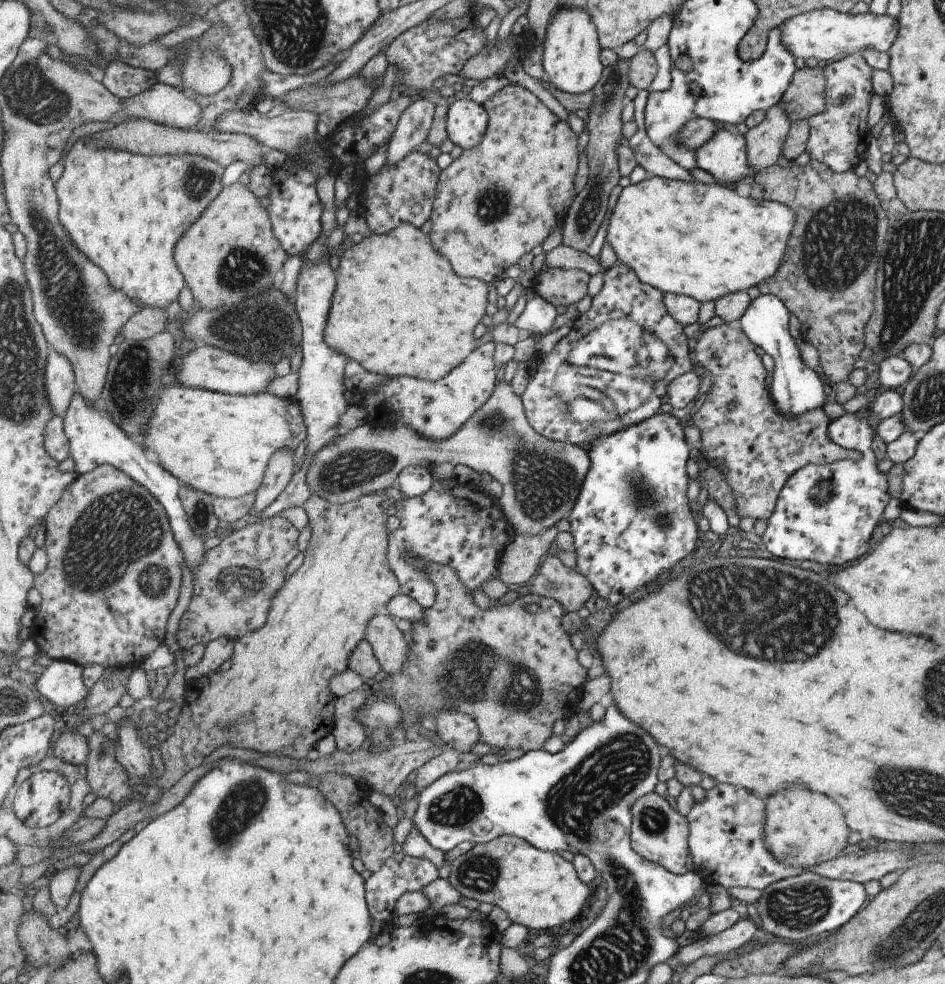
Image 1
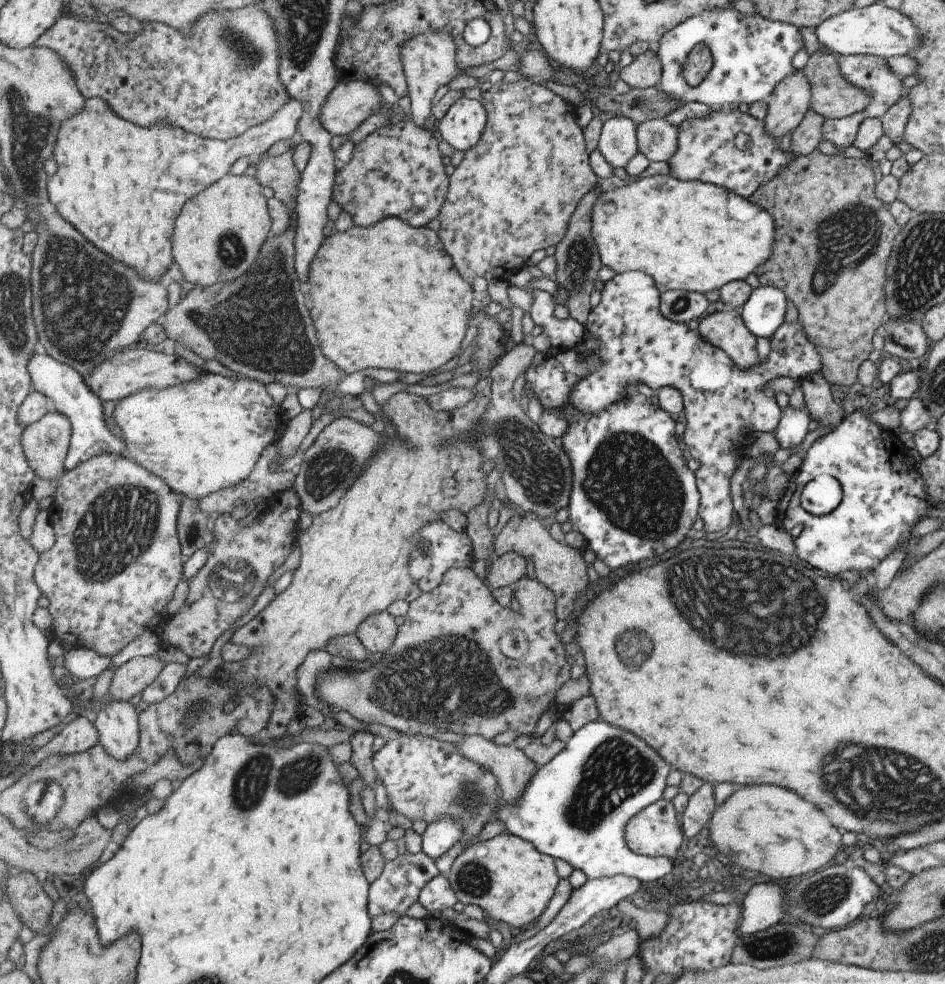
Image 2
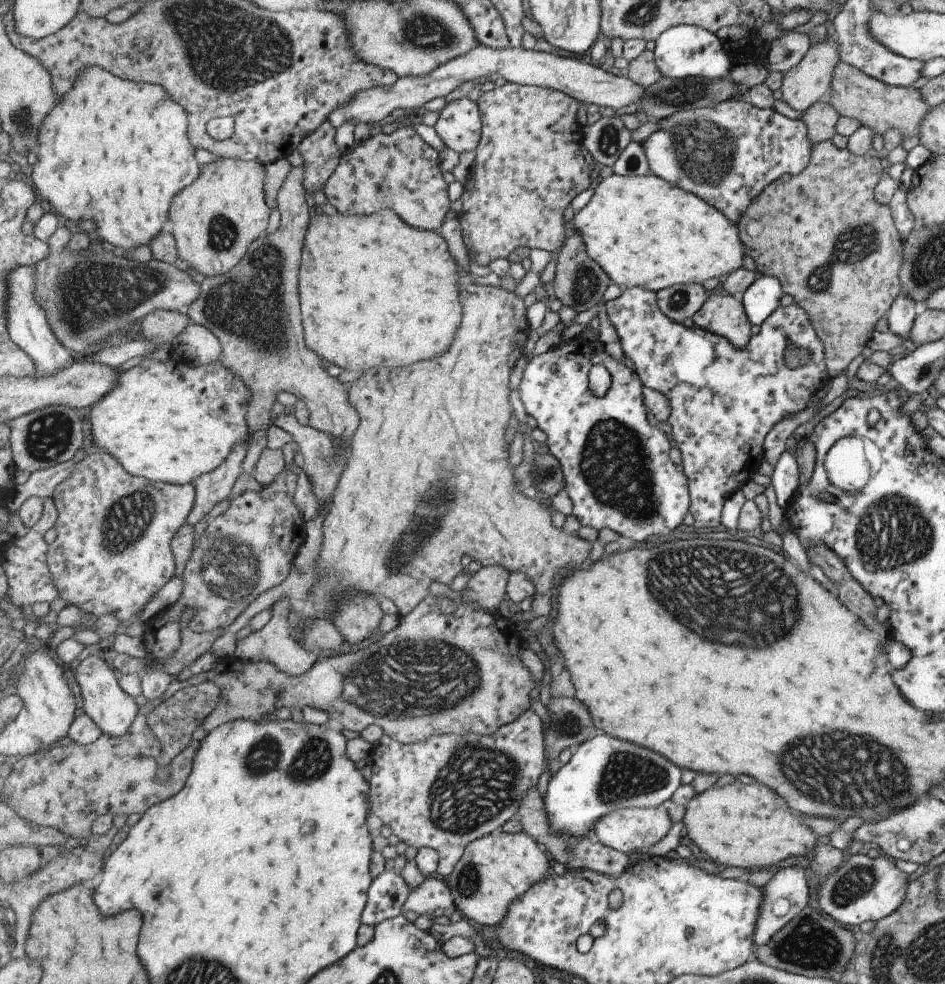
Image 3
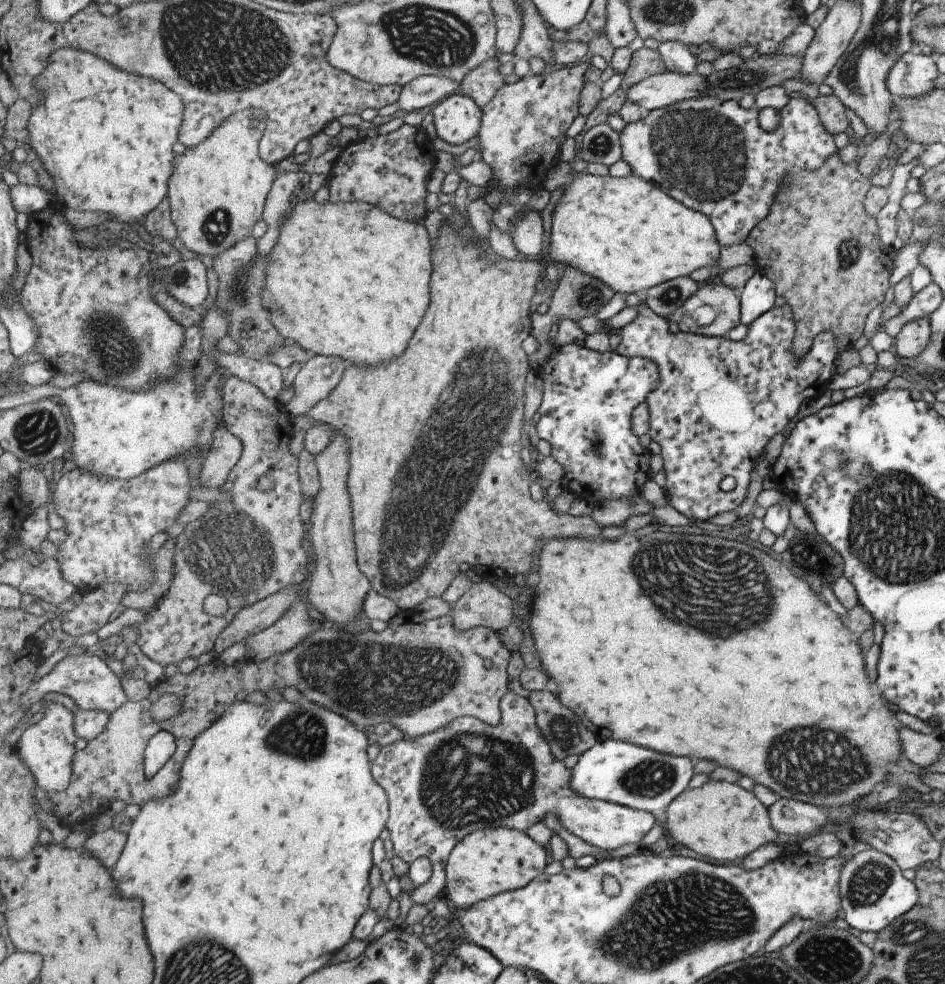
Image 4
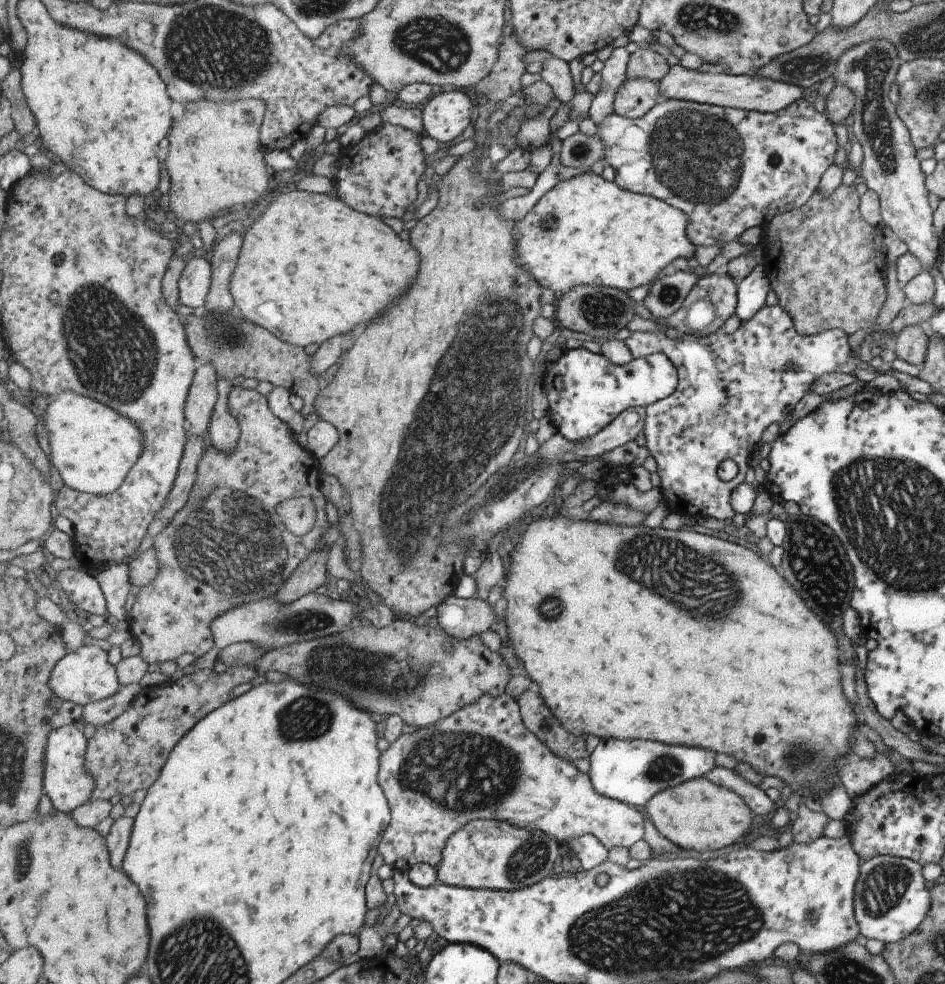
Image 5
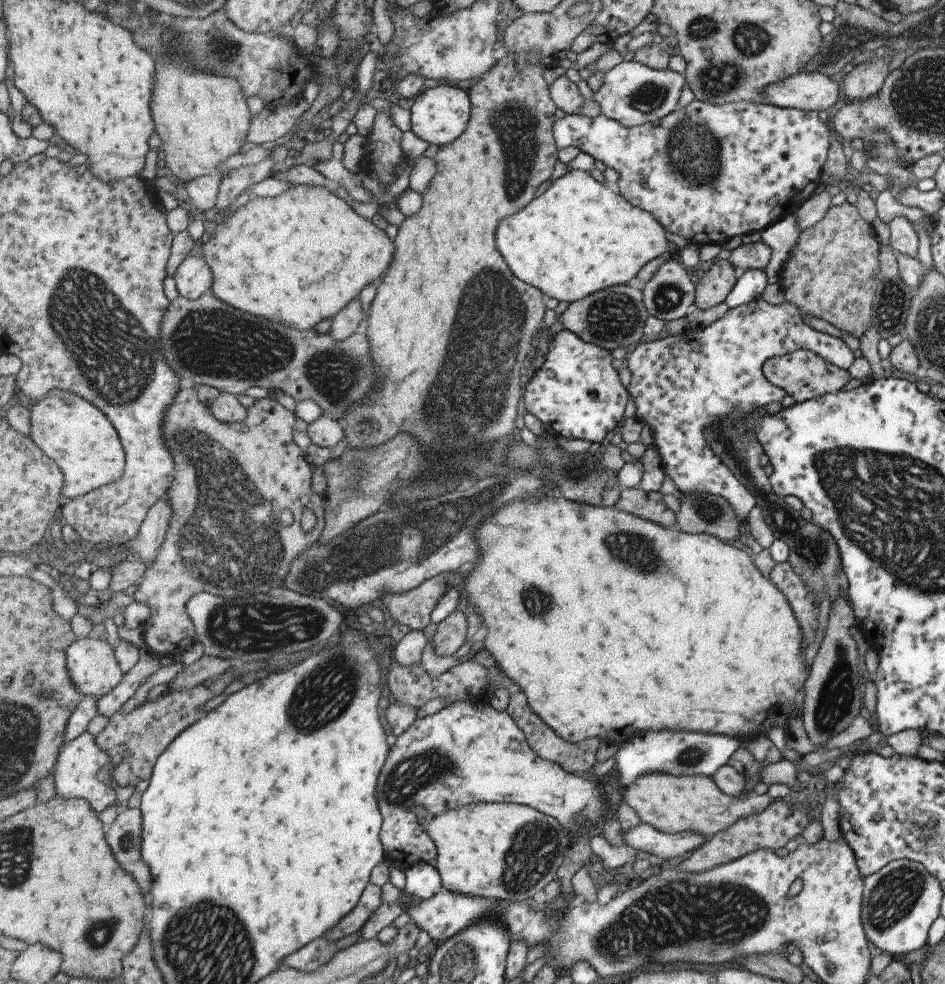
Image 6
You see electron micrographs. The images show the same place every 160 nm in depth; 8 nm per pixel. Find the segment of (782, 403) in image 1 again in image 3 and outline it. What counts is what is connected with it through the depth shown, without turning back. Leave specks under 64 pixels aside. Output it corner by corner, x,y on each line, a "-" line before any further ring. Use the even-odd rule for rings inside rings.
769,274
759,275
742,292
740,299
747,320
757,326
777,307
795,303
789,294
782,292
779,281
-
784,450
770,475
775,502
783,510
786,510
796,494
797,478
799,470
795,457

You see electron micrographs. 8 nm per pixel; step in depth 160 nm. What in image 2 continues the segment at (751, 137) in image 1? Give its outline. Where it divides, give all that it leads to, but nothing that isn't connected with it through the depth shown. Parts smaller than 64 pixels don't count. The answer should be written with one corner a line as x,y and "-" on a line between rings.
801,71
787,75
773,87
768,96
764,122
764,132
776,141
793,130
807,109
810,108
810,86
807,77

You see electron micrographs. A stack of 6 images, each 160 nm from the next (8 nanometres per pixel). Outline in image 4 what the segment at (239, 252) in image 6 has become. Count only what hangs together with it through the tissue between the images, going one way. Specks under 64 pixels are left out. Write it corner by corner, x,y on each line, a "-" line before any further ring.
314,197
295,202
291,212
286,216
280,228
280,235
274,249
268,254
270,261
267,270
267,291
264,292
264,306
272,313
276,329
282,333
287,342
301,346
305,351
315,355
340,356
353,365
380,365
402,357
408,350
409,343
423,322
423,314
431,302
431,274
433,274
433,256
431,256
431,238
427,228
421,222
399,220
379,207
373,207
365,201
352,203
325,204
317,202

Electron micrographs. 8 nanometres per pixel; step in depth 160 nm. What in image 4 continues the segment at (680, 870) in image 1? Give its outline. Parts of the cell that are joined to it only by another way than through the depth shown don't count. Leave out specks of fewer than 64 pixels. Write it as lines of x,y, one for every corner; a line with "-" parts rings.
509,691
500,707
503,719
497,726
472,716
460,716
447,727
428,735
399,739
385,745
372,763
373,776
386,790
390,800
387,828
396,856
409,865
414,860
427,857
434,866
432,879
411,894
412,904
429,904
443,888
447,889
448,860
452,850
467,835
481,829
509,827
524,831
539,824
547,814
554,814
560,824
586,843
613,850
632,842
639,845
655,826
657,818
649,811
580,795
572,787
573,768
567,768
552,753
548,737
537,726
535,707
527,698

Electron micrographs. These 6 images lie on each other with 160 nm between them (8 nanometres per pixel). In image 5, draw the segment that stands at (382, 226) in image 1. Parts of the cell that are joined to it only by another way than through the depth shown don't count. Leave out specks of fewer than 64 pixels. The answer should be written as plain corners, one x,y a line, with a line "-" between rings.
384,123
377,132
365,134
347,152
355,152
355,156
353,156
353,164
349,168
343,168
345,175
340,170
340,177
335,181
339,198
343,199
350,207
375,217
401,219
405,216
408,218
407,208
419,196
417,184
419,184
419,180
425,178
423,173
425,172
425,156
421,154
421,148
419,148
419,135
405,128

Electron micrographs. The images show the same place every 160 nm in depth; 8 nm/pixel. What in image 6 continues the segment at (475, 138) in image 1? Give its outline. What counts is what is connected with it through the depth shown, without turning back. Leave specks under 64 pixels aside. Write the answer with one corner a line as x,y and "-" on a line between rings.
450,83
431,86
418,96
412,106
413,130
420,139
439,148
456,143
472,120
472,97
463,88
453,88

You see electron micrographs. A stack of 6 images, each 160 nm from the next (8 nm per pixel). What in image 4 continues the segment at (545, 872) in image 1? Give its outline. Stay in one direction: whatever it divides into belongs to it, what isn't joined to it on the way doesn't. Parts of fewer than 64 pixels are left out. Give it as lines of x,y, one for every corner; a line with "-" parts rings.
509,827
488,828
467,835
452,850
448,860
447,899
455,908
470,909
475,903
484,902
502,892
527,887
547,864
547,846
535,842
529,834

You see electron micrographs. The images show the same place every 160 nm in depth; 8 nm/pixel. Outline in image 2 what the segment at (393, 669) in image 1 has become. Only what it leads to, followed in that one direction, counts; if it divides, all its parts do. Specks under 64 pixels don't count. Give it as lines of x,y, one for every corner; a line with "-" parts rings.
381,611
369,615
360,624
356,635
369,654
380,652
383,655
393,646
399,629
395,617
388,611

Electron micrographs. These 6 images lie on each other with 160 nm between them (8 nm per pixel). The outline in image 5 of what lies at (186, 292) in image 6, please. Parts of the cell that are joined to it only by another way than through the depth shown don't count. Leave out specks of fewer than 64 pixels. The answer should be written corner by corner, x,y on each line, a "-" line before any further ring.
195,255
186,264
179,281
180,302
190,307
203,307
208,302
212,285
212,263

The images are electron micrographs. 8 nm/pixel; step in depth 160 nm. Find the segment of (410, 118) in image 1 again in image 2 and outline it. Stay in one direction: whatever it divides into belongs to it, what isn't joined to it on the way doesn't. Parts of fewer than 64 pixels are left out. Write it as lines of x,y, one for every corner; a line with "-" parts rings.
432,30
410,38
400,48
404,60
405,74
410,88
411,116
416,125
425,124
433,114
433,98
441,86
448,85
460,72
457,66
458,46
449,31

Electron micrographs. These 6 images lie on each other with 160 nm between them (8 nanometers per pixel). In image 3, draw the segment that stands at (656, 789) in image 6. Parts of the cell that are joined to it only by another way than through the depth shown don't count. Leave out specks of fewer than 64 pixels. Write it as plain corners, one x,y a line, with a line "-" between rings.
729,784
729,786
712,786
703,792
694,794
691,800
684,806
684,814
681,818
687,832
687,838
692,842
692,850
697,855
705,856
716,864
723,866
735,866
735,868
771,868
777,862
789,858
789,856
803,856
805,852
813,854
813,849
820,842
819,836
813,834
798,819
784,800
775,796
769,788
761,784

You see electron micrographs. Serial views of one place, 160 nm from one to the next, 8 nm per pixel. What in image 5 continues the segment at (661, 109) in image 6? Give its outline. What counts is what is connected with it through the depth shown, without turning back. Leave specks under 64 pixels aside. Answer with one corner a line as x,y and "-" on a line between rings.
650,78
625,80
617,91
614,112
632,119
645,116
657,104
663,102
660,82

